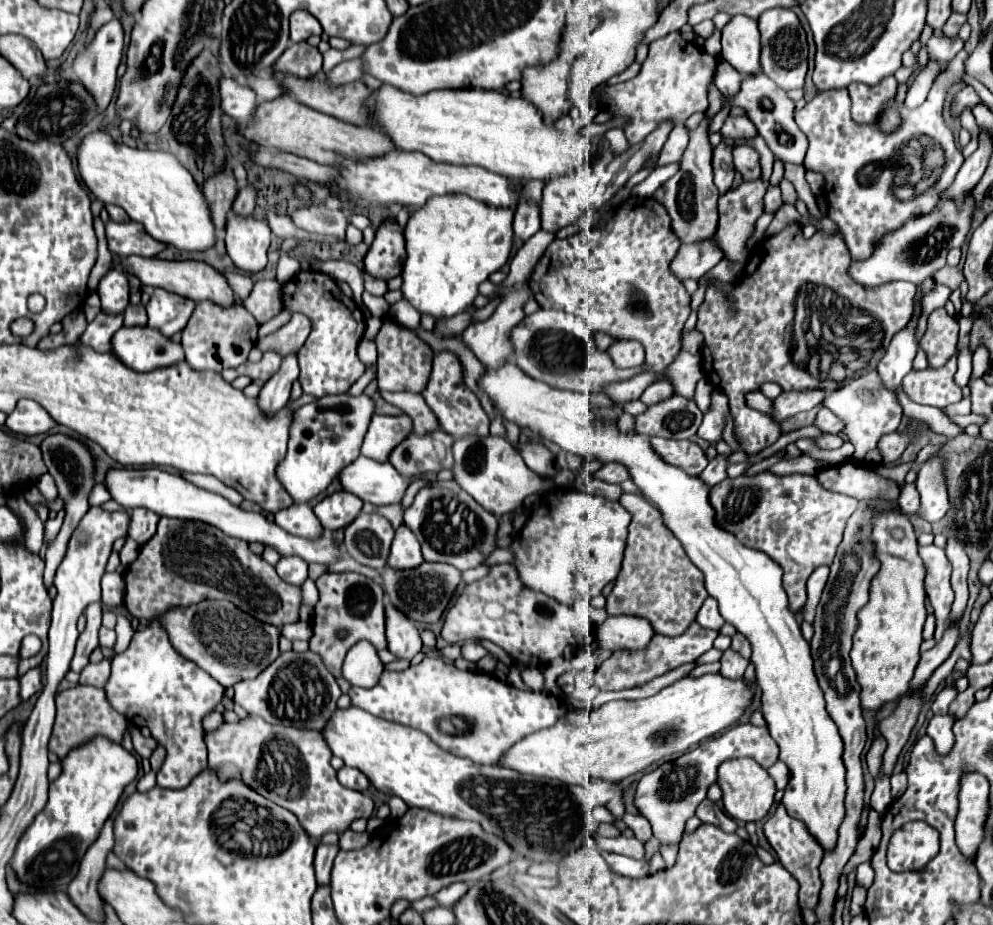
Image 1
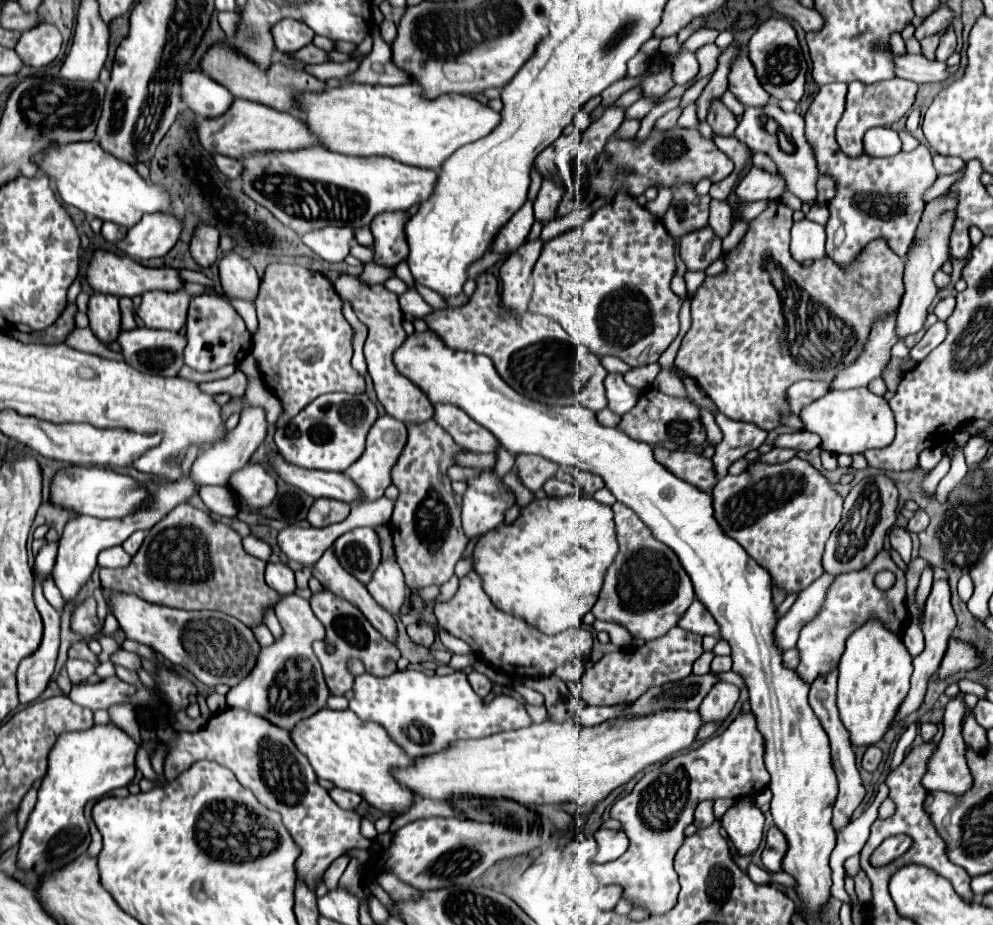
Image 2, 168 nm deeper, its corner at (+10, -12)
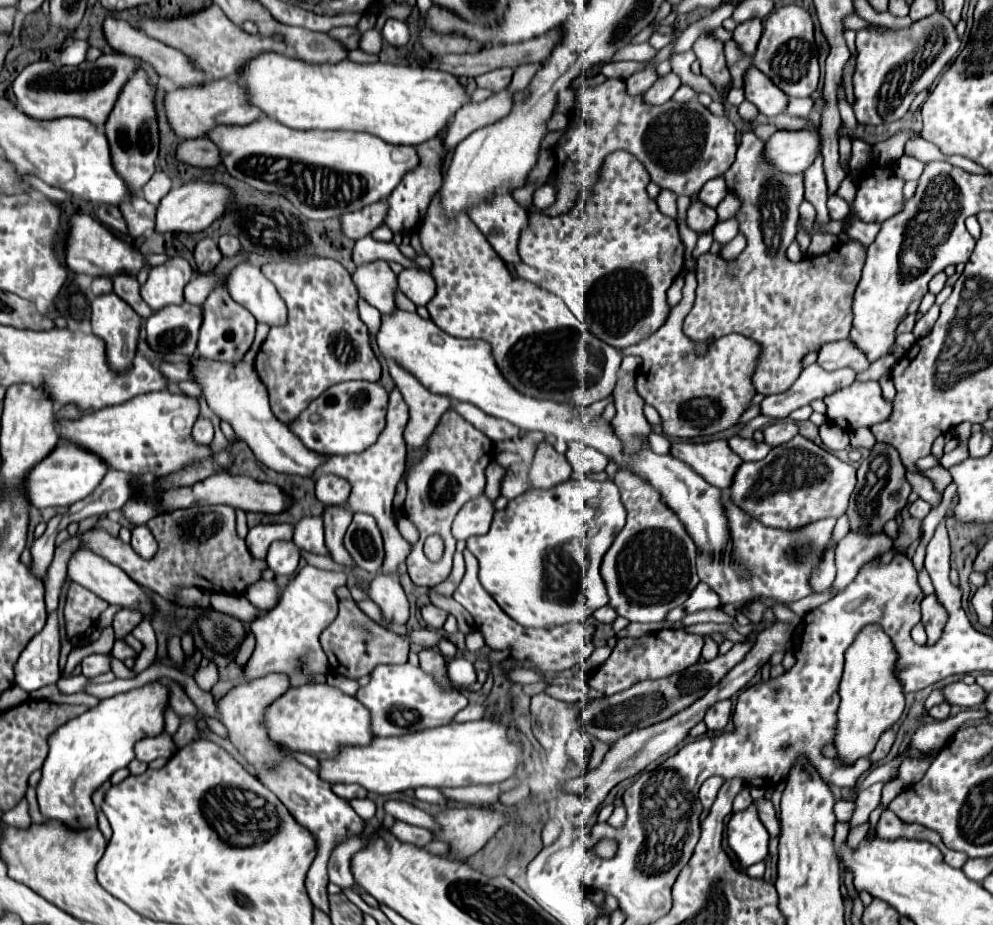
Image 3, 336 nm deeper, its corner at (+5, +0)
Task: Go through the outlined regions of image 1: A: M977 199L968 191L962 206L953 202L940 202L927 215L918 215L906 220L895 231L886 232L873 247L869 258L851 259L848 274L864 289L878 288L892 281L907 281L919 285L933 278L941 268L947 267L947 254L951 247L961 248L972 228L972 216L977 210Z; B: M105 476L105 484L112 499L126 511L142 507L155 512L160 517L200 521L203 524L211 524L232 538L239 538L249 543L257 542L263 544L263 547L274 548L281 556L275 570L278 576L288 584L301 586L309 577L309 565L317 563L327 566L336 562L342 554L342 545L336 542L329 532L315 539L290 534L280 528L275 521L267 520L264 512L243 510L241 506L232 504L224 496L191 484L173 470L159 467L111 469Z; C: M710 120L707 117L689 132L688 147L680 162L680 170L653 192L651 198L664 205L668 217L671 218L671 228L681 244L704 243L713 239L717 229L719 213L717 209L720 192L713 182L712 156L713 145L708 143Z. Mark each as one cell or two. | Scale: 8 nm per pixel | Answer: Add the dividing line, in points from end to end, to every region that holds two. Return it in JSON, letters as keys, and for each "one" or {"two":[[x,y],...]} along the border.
{"A":"one","B":{"two":[[281,557],[284,555],[298,555],[309,564]]},"C":"one"}

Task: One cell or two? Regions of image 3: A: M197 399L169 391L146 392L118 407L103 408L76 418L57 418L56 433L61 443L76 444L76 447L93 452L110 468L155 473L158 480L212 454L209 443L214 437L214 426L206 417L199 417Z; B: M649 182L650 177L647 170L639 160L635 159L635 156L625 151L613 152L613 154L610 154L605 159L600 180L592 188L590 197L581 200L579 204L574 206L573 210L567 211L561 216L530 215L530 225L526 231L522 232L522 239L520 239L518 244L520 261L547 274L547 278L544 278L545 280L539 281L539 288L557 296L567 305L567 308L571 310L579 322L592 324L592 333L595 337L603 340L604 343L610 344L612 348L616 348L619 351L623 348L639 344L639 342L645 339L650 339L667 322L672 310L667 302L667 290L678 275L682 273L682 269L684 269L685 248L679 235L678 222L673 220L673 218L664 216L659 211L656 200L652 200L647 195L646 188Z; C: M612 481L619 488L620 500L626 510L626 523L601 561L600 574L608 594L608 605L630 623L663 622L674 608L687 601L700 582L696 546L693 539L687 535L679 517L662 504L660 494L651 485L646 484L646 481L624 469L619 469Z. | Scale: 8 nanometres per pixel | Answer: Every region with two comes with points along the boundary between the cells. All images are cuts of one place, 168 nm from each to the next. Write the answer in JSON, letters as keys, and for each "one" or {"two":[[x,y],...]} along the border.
{"A":{"two":[[198,416],[190,432],[191,440],[201,445],[208,445]]},"B":"one","C":"one"}

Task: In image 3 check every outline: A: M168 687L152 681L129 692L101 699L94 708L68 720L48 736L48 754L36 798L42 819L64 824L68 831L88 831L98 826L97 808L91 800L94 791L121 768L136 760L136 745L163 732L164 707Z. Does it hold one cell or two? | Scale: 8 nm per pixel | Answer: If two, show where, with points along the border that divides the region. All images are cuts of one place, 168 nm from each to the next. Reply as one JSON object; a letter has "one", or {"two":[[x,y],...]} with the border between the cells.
{"A":"one"}

